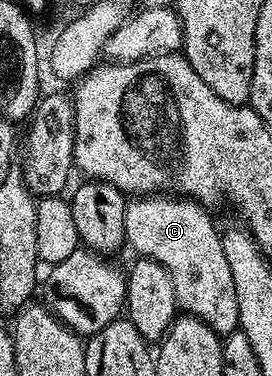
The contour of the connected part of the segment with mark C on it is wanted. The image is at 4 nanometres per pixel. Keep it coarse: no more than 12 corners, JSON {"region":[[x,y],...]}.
{"region":[[196,200],[125,205],[125,244],[171,274],[182,313],[239,328],[219,228]]}

